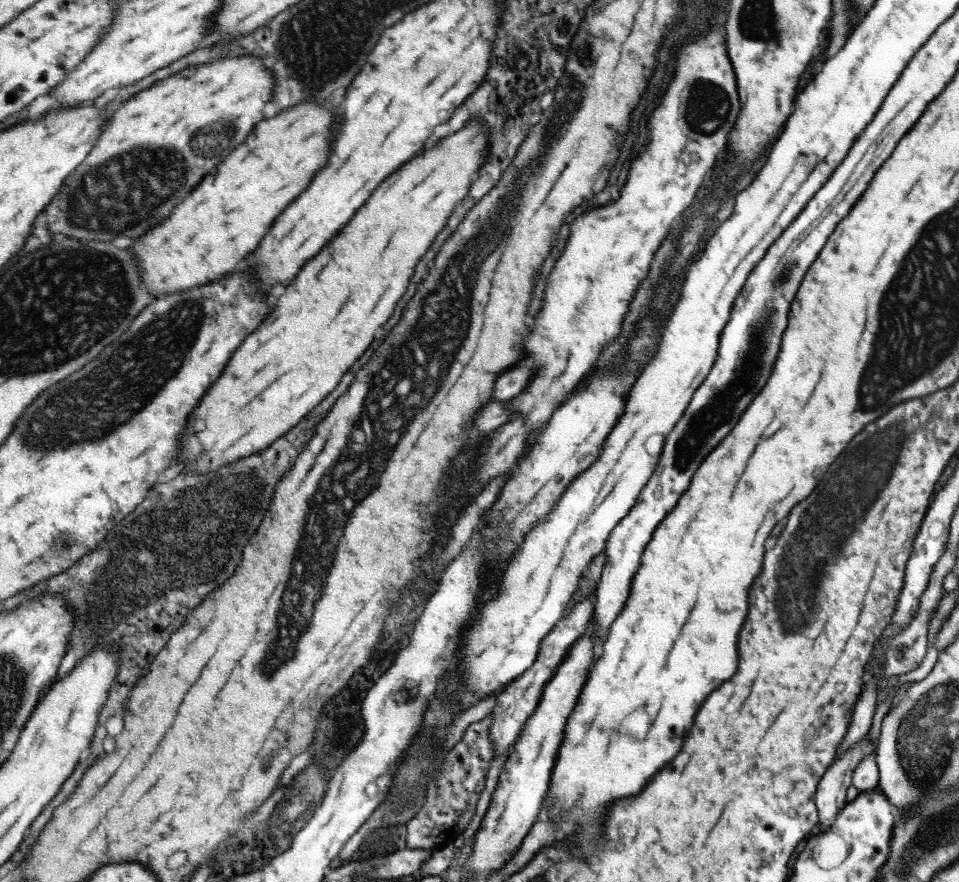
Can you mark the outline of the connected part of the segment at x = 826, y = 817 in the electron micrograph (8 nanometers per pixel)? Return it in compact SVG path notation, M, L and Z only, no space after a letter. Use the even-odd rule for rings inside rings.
M865 734L824 770L814 792L819 830L833 822L837 811L843 808L847 802L845 790L851 786L850 778L855 767L862 758L874 754L875 747L876 742L870 741Z

